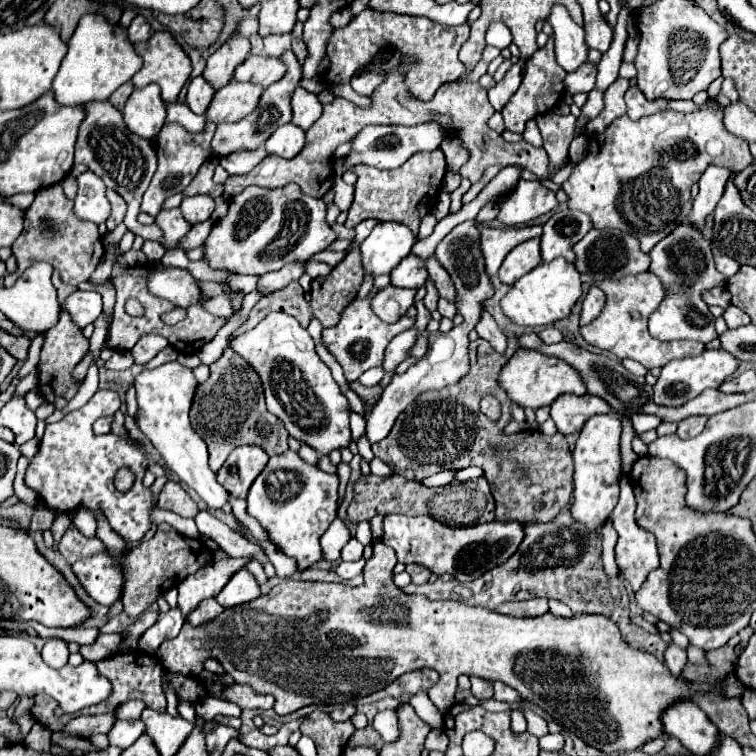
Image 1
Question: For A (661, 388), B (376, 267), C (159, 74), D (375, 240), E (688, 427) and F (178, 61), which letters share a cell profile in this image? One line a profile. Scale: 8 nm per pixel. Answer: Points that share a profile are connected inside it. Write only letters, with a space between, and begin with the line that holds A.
A
B D
C F
E

